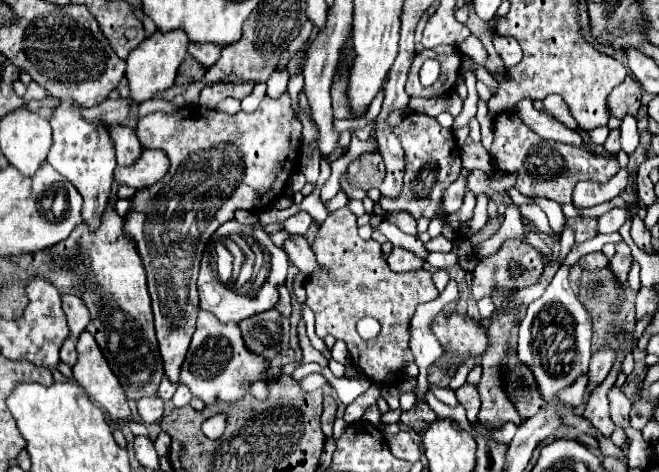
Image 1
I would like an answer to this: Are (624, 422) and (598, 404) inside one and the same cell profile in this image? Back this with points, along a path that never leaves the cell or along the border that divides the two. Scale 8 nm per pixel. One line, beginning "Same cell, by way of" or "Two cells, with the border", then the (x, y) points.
Two cells, with the border (610, 388), (607, 397), (609, 400), (609, 413), (612, 422), (615, 424), (615, 428)

